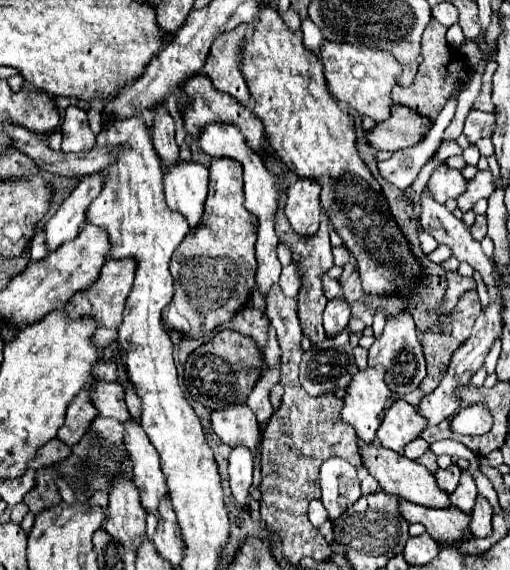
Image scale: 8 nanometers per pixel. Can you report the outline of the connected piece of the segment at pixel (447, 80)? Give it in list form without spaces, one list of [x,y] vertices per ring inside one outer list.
[[[432,19],[422,35],[422,57],[424,61],[420,63],[418,67],[418,73],[414,77],[414,81],[408,85],[408,87],[400,87],[400,85],[394,85],[392,89],[392,101],[396,105],[404,105],[412,111],[416,111],[418,115],[430,119],[430,121],[436,121],[438,113],[444,109],[446,101],[450,99],[450,95],[454,93],[460,93],[462,91],[462,85],[468,81],[468,65],[466,61],[462,59],[462,55],[448,45],[446,41],[446,27],[440,25],[436,19]]]

